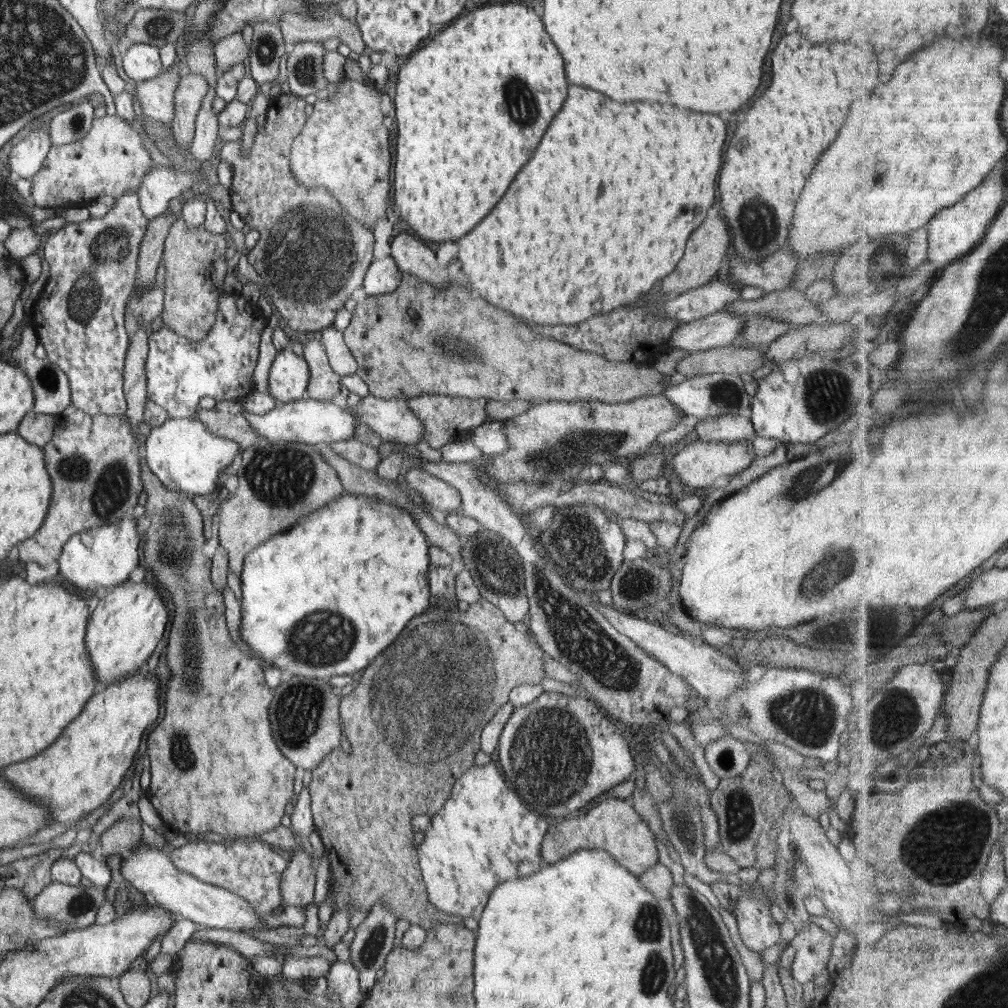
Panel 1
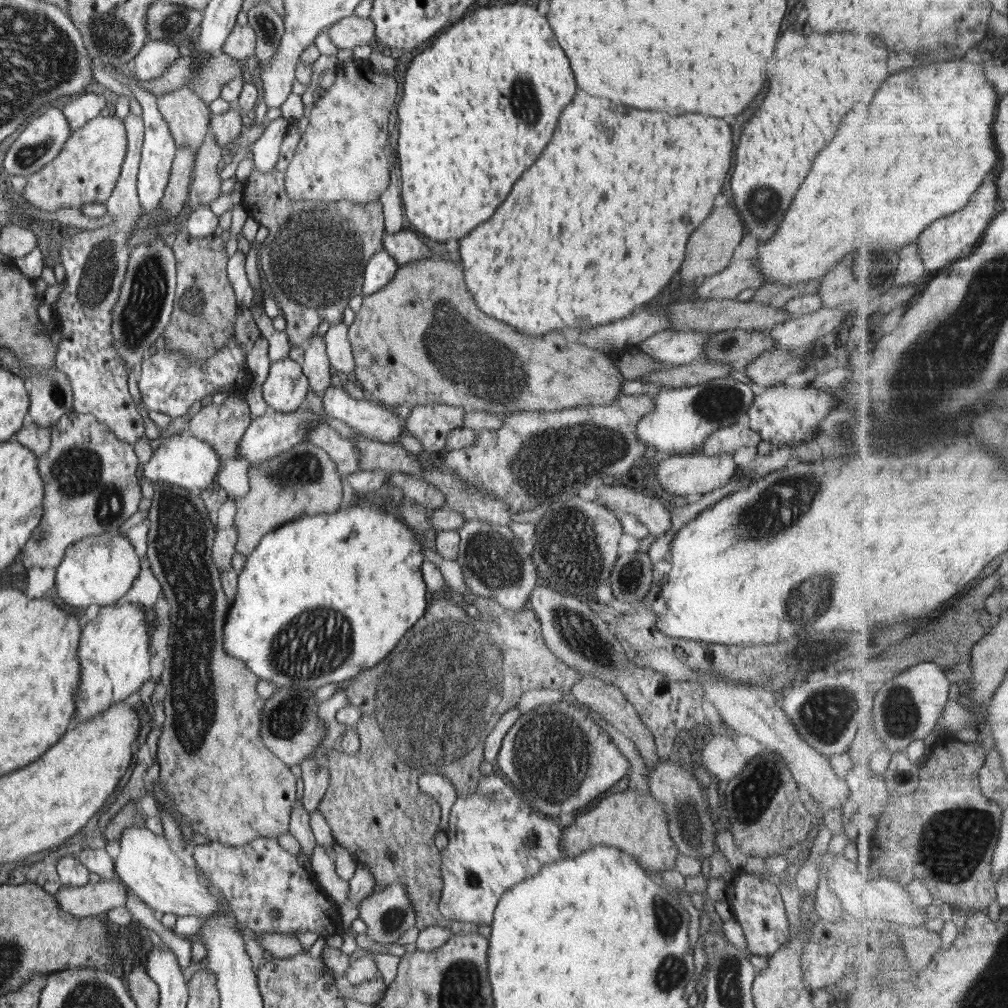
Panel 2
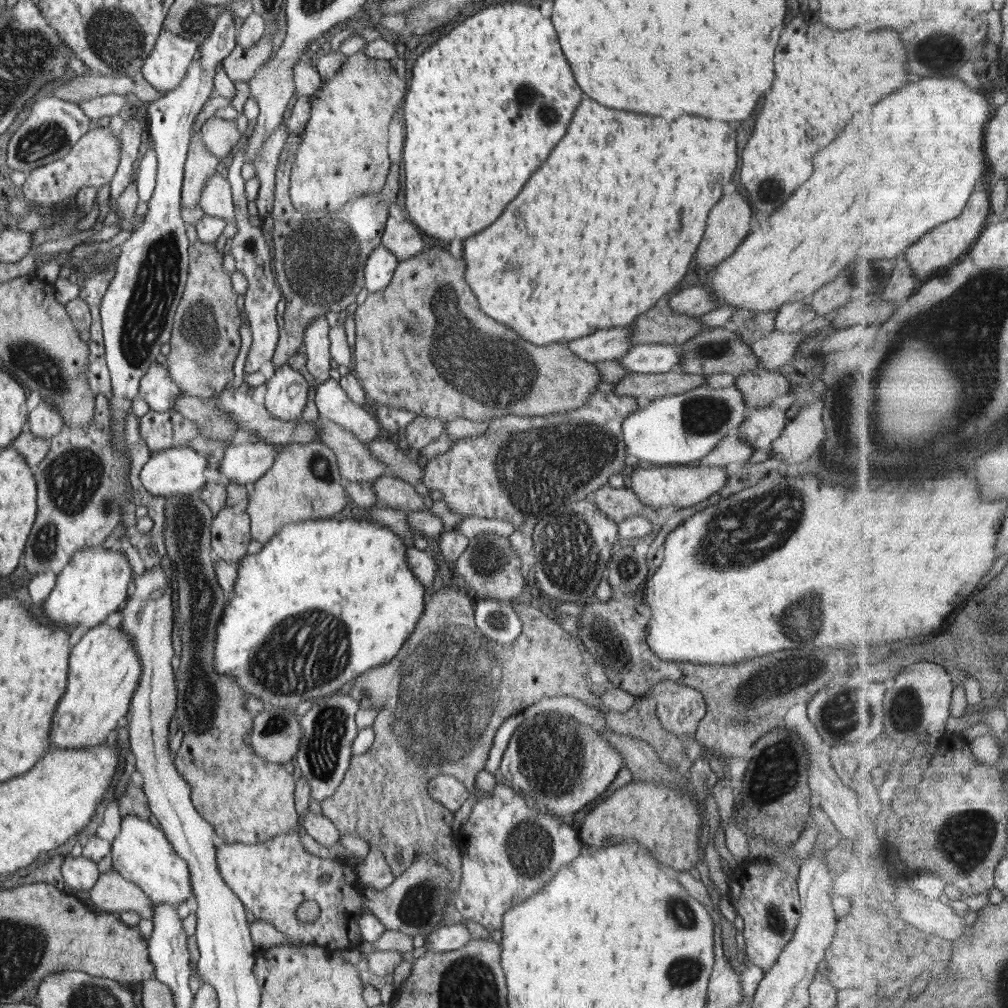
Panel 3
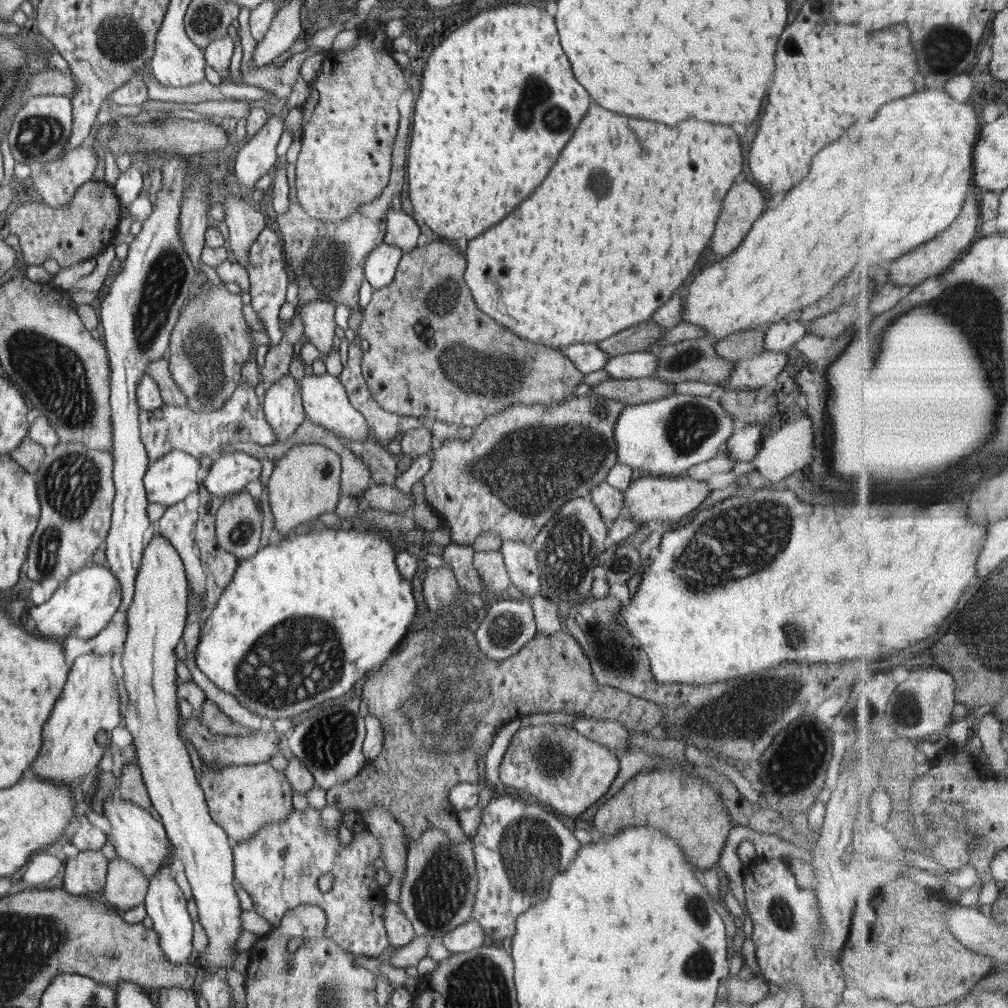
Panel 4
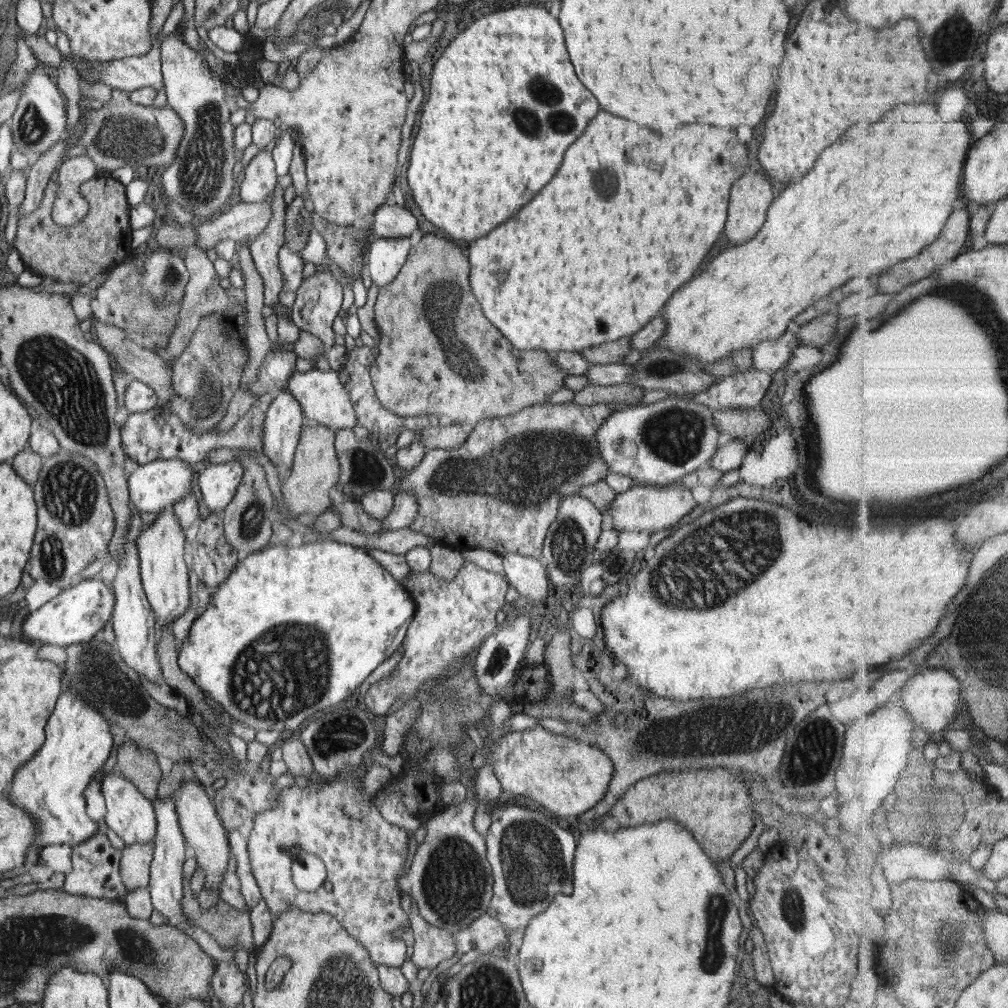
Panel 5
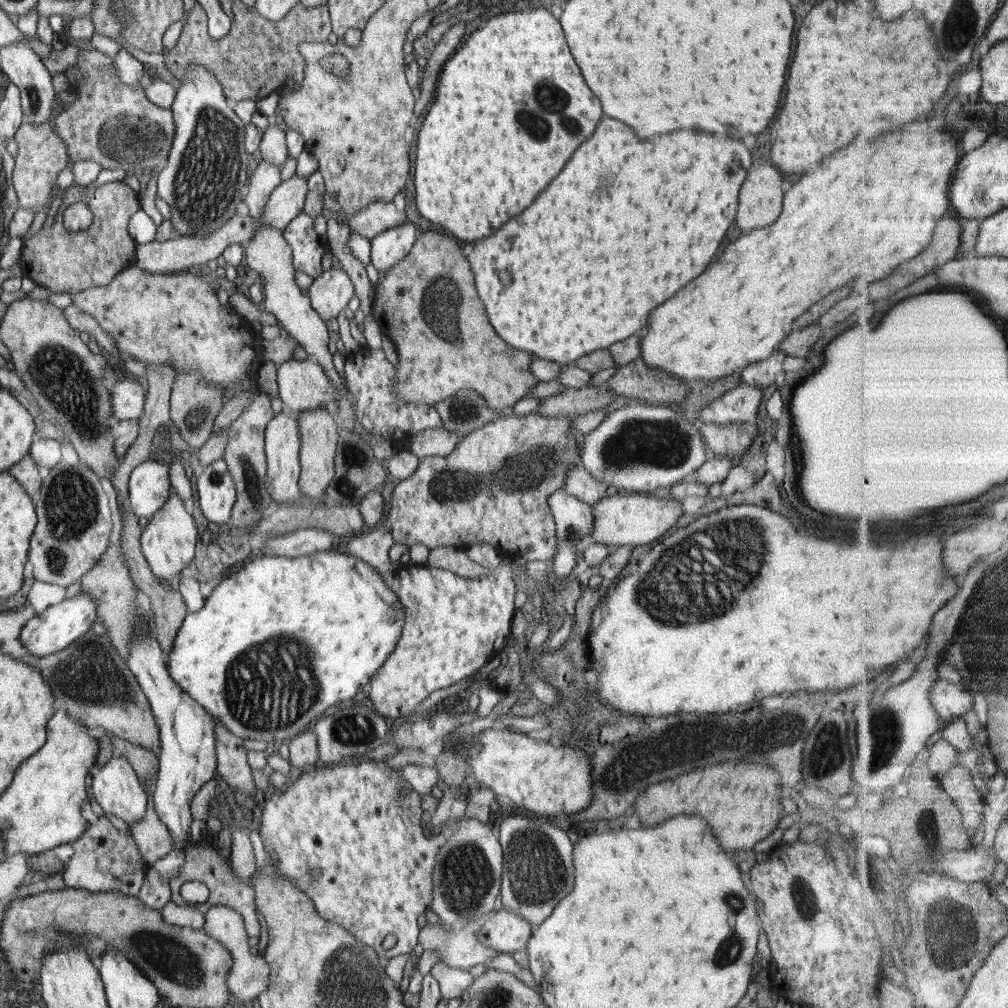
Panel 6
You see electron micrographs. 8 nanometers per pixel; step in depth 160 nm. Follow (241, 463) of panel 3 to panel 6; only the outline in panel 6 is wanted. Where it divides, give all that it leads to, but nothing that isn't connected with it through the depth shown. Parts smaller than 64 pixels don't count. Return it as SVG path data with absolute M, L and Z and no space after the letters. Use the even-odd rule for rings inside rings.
M219 459L206 467L197 479L196 494L202 514L210 523L222 525L231 520L237 492L226 461Z

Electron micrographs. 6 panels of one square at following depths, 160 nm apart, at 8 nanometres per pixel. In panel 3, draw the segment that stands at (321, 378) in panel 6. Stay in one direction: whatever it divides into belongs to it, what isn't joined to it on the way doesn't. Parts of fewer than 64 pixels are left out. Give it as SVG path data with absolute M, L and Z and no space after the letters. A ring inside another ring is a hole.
M329 379L316 386L316 407L321 418L338 424L366 444L380 434L380 423L371 410L350 401L338 381Z

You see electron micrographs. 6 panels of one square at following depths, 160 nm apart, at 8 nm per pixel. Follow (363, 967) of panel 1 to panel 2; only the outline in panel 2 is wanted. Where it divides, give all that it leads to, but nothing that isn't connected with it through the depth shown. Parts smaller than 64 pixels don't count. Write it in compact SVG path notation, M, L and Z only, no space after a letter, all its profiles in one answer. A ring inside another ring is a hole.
M395 883L370 894L358 906L359 918L367 926L366 936L384 944L397 943L404 932L416 925L416 911L406 896L404 884Z

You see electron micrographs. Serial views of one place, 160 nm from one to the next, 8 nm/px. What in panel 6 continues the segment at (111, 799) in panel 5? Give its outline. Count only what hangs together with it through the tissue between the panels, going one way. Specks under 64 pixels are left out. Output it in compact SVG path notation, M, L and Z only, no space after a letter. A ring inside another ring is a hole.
M115 754L101 768L92 772L92 788L95 800L105 811L106 815L113 814L122 818L129 826L139 821L146 812L148 795L145 792L133 766L124 757Z

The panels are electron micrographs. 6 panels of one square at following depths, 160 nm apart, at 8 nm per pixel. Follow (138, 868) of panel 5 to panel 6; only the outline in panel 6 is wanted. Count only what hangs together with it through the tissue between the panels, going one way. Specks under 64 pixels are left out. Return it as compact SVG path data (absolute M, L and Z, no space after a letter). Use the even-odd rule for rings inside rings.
M148 779L144 786L148 795L148 804L144 816L130 826L131 837L139 848L140 858L144 868L150 869L156 860L162 859L173 849L173 836L168 827L160 820L153 803L154 779Z

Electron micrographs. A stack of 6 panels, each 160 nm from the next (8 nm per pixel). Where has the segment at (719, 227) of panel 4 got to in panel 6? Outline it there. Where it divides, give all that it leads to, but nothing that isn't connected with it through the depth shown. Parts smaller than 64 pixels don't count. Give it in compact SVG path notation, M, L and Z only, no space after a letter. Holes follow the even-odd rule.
M764 164L750 169L739 192L740 204L738 204L736 222L742 230L752 230L752 228L760 228L760 226L768 226L772 222L776 222L783 207L782 183L780 170L774 164Z

